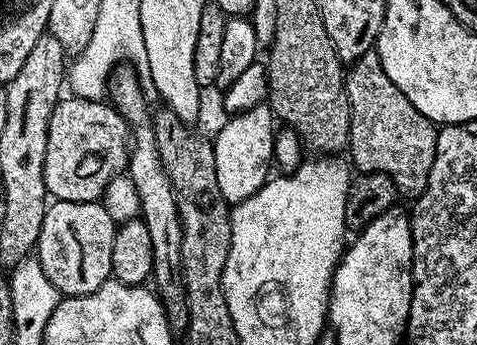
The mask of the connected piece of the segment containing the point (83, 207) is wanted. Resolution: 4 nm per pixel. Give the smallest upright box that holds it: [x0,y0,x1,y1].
[37,201,116,296]

